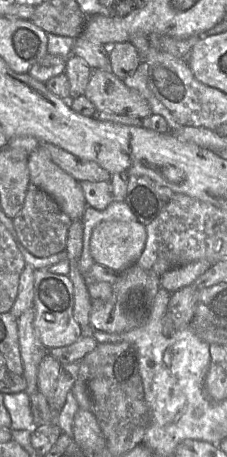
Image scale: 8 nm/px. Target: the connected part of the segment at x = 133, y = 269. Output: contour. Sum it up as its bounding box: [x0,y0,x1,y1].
[90,263,160,333]

